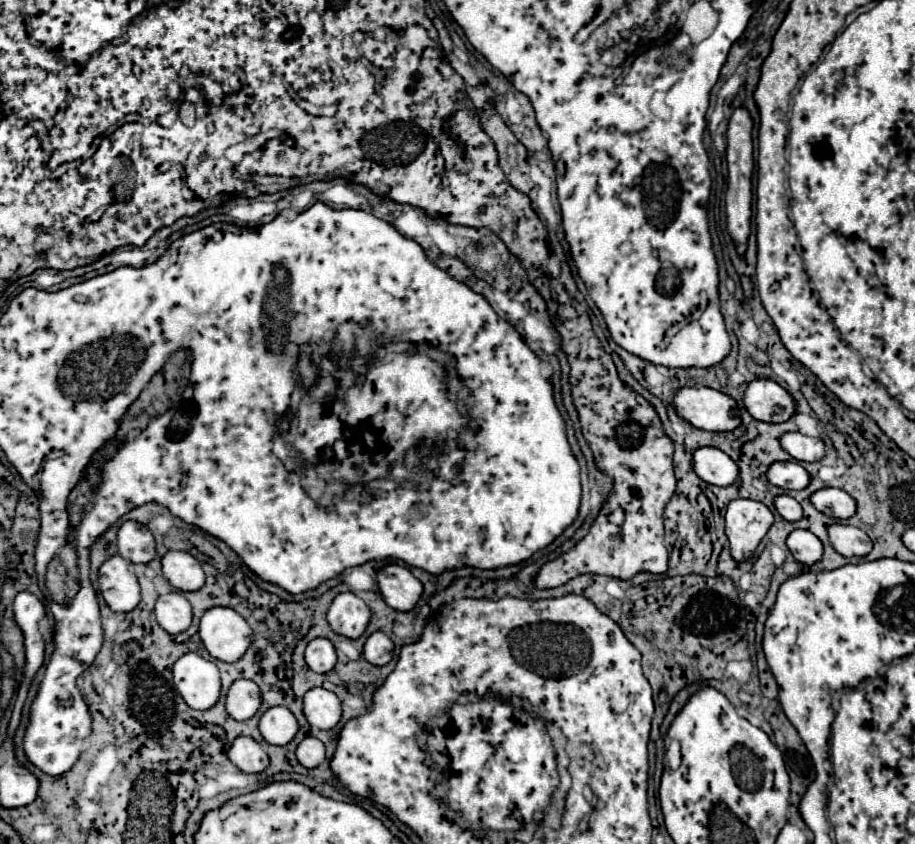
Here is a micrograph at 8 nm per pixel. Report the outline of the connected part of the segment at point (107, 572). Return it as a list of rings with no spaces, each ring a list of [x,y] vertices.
[[[115,555],[115,557],[107,559],[99,567],[99,589],[101,589],[101,595],[103,595],[105,603],[111,607],[111,611],[131,611],[141,601],[137,577],[129,571],[129,563],[121,555]]]

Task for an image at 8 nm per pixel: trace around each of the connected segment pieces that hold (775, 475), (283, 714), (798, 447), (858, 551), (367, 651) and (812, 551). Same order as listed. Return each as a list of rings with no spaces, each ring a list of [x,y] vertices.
[[[779,461],[767,469],[769,483],[783,489],[805,489],[809,485],[809,473],[793,461]]]
[[[271,707],[259,719],[259,731],[271,745],[287,745],[295,737],[297,729],[297,719],[287,707]]]
[[[797,431],[785,433],[781,447],[797,461],[819,461],[825,455],[825,445],[819,437],[807,437]]]
[[[835,523],[829,527],[829,541],[833,549],[843,557],[863,557],[873,547],[865,531],[843,523]]]
[[[375,631],[367,637],[365,645],[363,645],[363,657],[371,663],[371,665],[387,665],[393,657],[393,643],[391,639],[381,633]]]
[[[795,529],[793,533],[789,533],[787,547],[793,553],[793,557],[799,563],[805,563],[805,565],[811,565],[811,563],[819,561],[821,555],[823,555],[821,541],[813,533],[809,533],[805,529]]]

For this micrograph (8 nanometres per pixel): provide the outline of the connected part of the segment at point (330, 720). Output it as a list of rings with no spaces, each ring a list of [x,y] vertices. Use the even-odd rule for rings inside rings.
[[[313,687],[305,693],[303,713],[311,727],[331,729],[341,719],[341,701],[337,699],[335,693],[323,687]]]

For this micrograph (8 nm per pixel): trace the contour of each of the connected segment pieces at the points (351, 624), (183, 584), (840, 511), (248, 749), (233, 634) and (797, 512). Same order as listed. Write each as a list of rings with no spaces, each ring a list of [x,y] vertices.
[[[339,593],[327,611],[327,621],[331,629],[349,639],[359,637],[365,631],[369,617],[369,607],[353,593]]]
[[[167,551],[161,557],[163,577],[179,591],[197,591],[205,583],[199,561],[185,551]]]
[[[819,489],[811,495],[811,503],[817,511],[837,519],[847,519],[855,513],[855,501],[841,489]]]
[[[237,737],[229,747],[227,757],[243,771],[243,773],[261,773],[269,765],[267,753],[261,745],[251,737]]]
[[[211,607],[199,623],[199,637],[213,659],[233,663],[251,645],[251,627],[231,607]]]
[[[787,495],[775,497],[775,509],[777,509],[777,513],[779,513],[783,519],[787,519],[787,521],[799,521],[801,515],[803,515],[801,505],[799,505],[793,497],[787,497]]]

